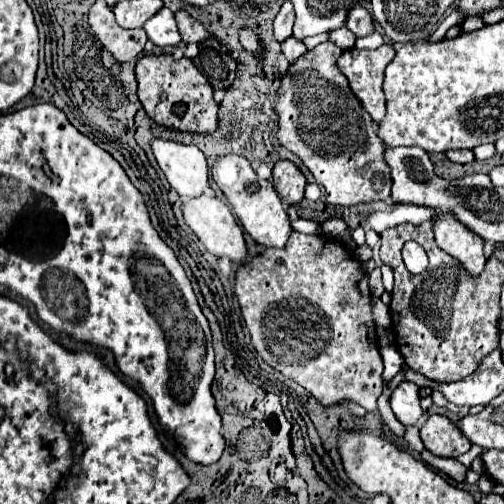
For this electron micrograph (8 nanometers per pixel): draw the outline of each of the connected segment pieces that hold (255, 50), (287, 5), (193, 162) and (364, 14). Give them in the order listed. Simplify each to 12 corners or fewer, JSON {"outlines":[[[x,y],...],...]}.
{"outlines":[[[251,29],[239,33],[241,45],[261,59],[261,47],[257,35]],[[285,1],[275,17],[275,39],[283,41],[291,35],[295,11]],[[155,139],[161,171],[183,201],[211,191],[197,145]],[[353,5],[345,27],[357,37],[375,33],[373,17]]]}

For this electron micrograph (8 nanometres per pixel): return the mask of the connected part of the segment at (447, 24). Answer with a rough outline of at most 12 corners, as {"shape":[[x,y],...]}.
{"shape":[[453,9],[431,35],[431,41],[441,41],[445,33],[463,23],[467,15]]}

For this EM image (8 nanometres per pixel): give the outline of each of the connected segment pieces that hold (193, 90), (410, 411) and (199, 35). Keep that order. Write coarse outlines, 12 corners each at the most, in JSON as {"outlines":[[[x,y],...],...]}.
{"outlines":[[[187,57],[137,61],[137,95],[169,129],[213,133],[219,103]],[[403,381],[391,409],[403,425],[417,425],[423,409],[419,387]],[[183,7],[175,13],[183,43],[199,43],[209,35],[203,23]]]}

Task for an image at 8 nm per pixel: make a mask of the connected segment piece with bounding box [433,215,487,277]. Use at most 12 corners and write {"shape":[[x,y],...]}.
{"shape":[[449,215],[433,231],[439,249],[463,263],[471,277],[487,257],[481,237]]}

